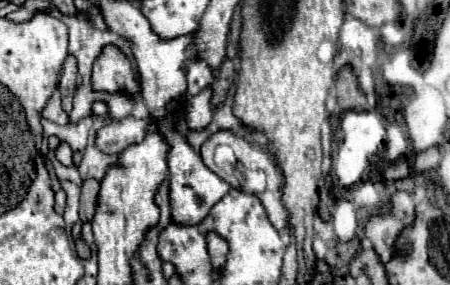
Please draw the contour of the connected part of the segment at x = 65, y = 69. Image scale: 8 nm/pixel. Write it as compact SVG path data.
M68 56L64 66L62 66L62 78L60 78L60 92L62 92L62 108L66 112L72 110L72 96L76 92L76 86L78 86L78 66L76 66L76 58L74 56Z

